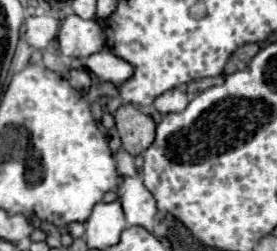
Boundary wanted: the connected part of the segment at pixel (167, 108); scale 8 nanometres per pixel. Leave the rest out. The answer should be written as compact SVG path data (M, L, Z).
M180 87L162 93L162 97L156 97L156 101L154 101L154 107L162 115L174 113L174 111L182 111L182 109L186 109L186 105L188 105L188 93L182 91Z

